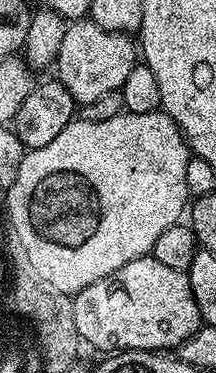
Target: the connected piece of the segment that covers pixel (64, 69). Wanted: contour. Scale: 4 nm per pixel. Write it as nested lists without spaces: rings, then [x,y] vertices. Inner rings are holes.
[[[83,19],[66,26],[64,43],[60,43],[56,62],[57,80],[68,89],[72,99],[79,106],[87,105],[108,91],[119,91],[124,79],[128,79],[128,71],[139,60],[140,53],[129,36],[125,33],[104,31],[95,21]]]

